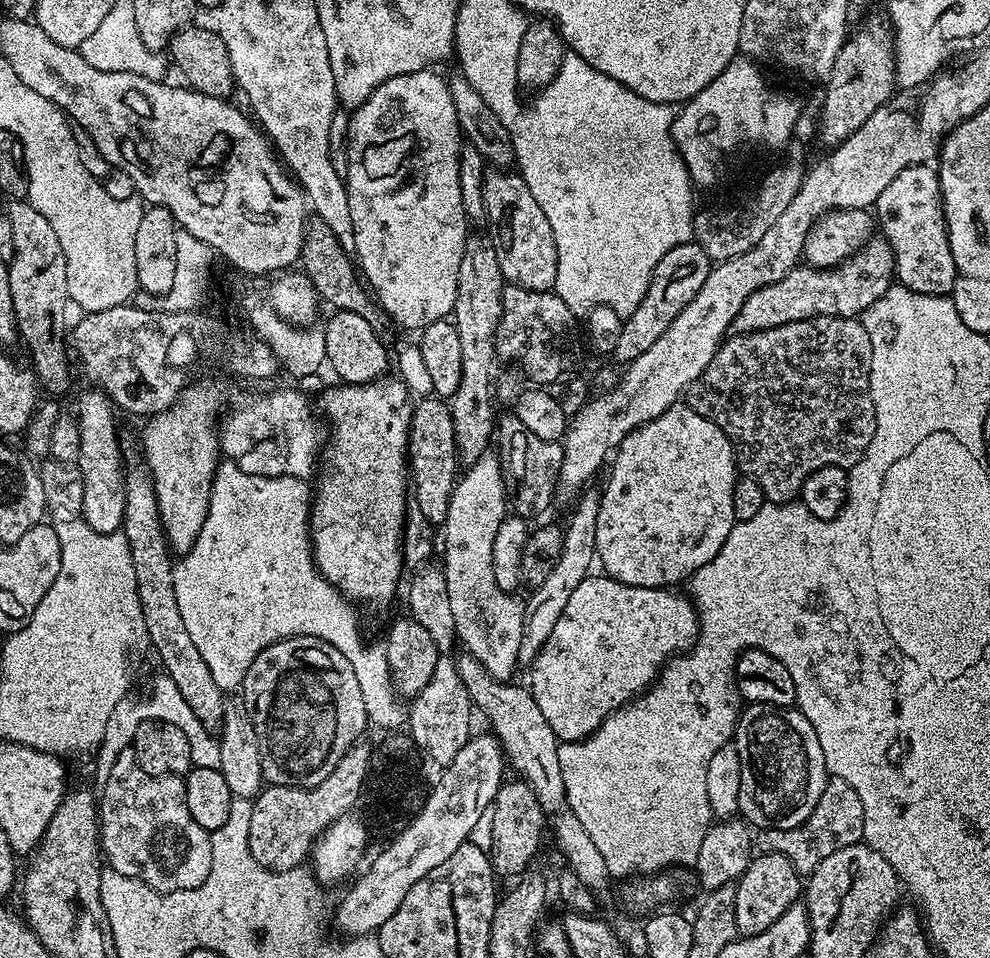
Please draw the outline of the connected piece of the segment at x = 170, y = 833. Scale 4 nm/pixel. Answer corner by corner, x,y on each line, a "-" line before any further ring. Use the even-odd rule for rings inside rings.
132,747
122,750
110,778
98,792
100,847
111,871
148,884
156,892
181,892
202,886
212,865
210,833
190,815
179,776
151,776
138,766

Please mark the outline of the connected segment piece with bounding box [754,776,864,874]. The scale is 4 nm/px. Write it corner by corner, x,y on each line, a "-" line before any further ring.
832,776
828,784
822,790
822,798
818,798
818,806
797,828
761,828
755,833
754,844
760,852
777,852
782,854
782,858
790,858
790,862
801,874
810,874
818,866
818,862
823,862
825,858
830,858
830,854
835,854
838,850
846,850
846,846
854,846
864,839
864,815
862,814
862,801
858,799
858,790
850,786
840,776

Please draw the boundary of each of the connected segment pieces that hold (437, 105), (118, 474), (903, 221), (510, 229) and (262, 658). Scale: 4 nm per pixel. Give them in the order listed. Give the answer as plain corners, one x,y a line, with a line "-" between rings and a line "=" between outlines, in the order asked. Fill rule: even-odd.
425,70
382,82
367,102
351,113
348,128
346,183
354,222
354,256
367,287
374,293
375,302
391,317
391,323
415,330
453,315
458,294
458,266
462,266
464,243
470,235
460,185
462,131
448,81
434,73
=
88,386
80,396
80,405
74,409
82,446
78,446
78,465
84,483
79,515
95,532
117,532
121,529
123,512
126,510
126,486
124,475
126,463
120,448
120,431
116,426
117,409
107,393
96,386
=
931,163
912,164
882,194
878,194
874,213
880,219
883,239
887,240
896,256
895,279
901,285
920,294
948,296
956,281
956,263
948,241
948,228
944,225
944,199
940,197
940,174
=
488,170
484,173
484,201
488,207
487,223
496,227
494,243
498,266
509,285
547,292
555,289
558,274
558,250
554,246
554,230
542,214
542,206
530,194
530,186
516,170
=
290,636
287,640
276,640
270,646
266,646
254,658
254,662
246,670
246,678
242,685
242,699
248,705
248,712
254,722
254,734
258,734
258,746
262,754
262,774
269,785
281,784
282,786
294,786
295,788
313,788
318,782
326,782
330,774
334,774
334,768
338,762
352,749
353,744
361,739
364,731
369,731
366,705
362,702
362,689
358,686
358,678
354,675
354,666
350,666
350,658
342,654
330,642
319,640
313,636

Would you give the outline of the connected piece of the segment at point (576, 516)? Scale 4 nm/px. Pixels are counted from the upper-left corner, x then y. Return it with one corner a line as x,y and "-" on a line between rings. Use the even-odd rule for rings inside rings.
588,486
583,489
575,501
576,509
572,512
568,524
564,528
564,541
562,554
546,582
531,589
532,597
526,600
524,613
524,637
522,646
518,646
518,665
528,666
535,660
536,655
542,650
546,638
550,638
558,618
562,618
562,610
566,610
566,602
570,602
570,594
574,594
578,582
582,582
593,571
596,555
596,531
598,530
598,510
600,509
599,487
-
593,564
593,568
592,568

